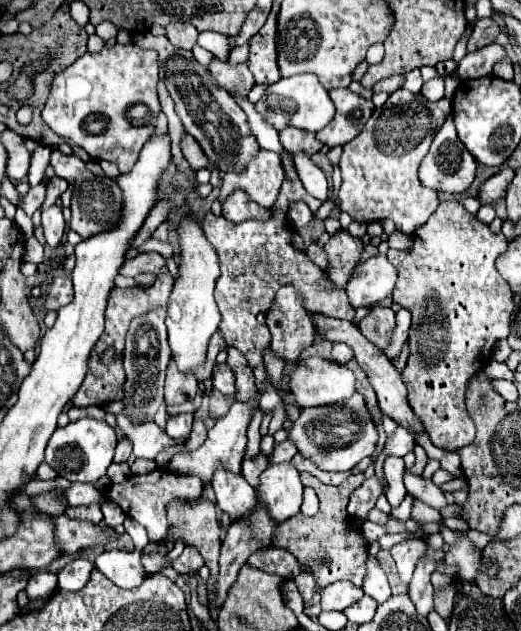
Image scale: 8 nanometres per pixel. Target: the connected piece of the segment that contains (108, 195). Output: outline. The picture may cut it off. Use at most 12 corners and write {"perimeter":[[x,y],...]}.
{"perimeter":[[52,150],[54,174],[74,180],[70,228],[82,238],[118,226],[122,192],[84,162]]}

